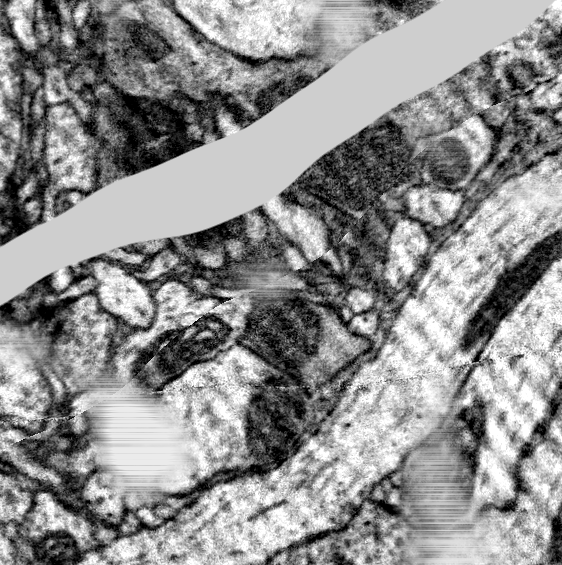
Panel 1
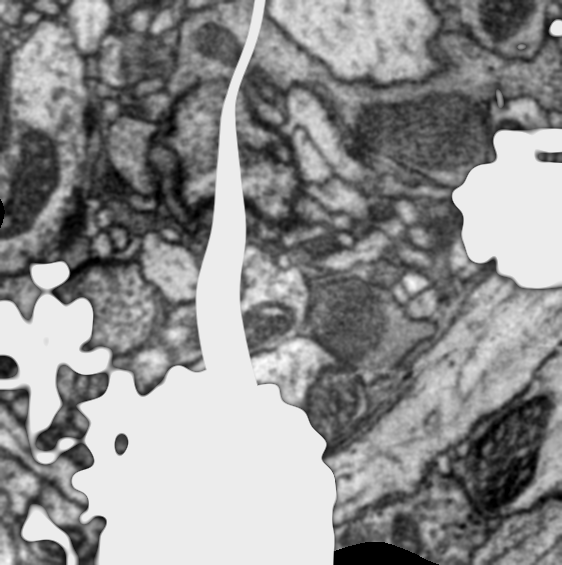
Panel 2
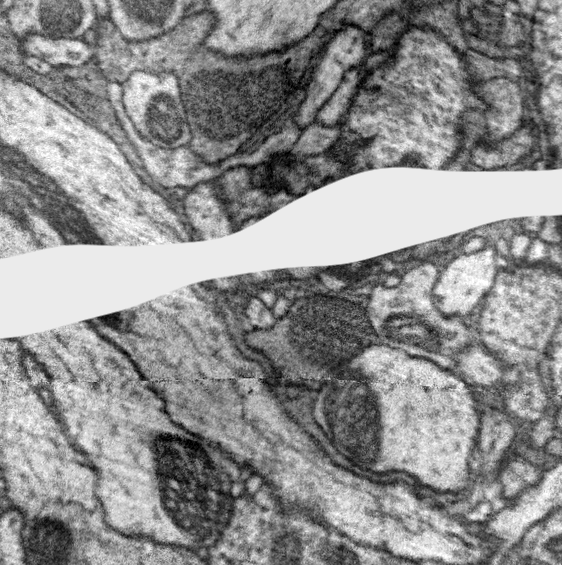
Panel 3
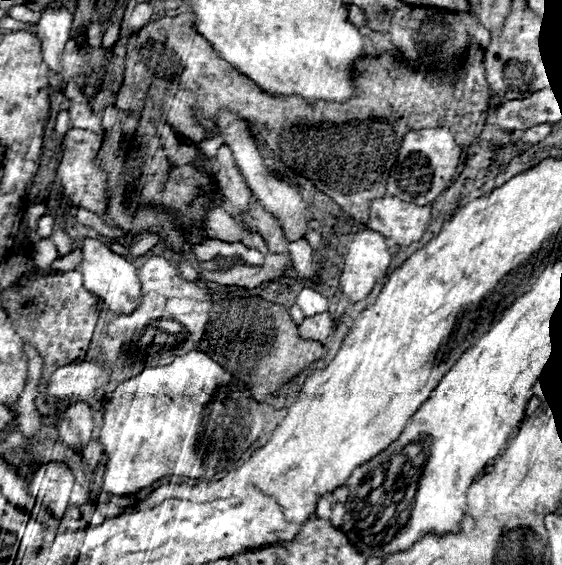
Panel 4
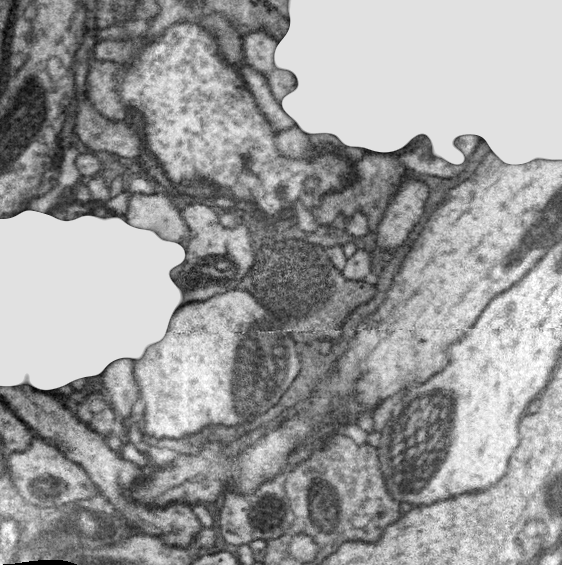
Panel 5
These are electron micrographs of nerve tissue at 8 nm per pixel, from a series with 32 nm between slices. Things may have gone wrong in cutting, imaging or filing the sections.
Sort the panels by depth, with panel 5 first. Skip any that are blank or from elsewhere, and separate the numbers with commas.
5, 3, 2, 4, 1

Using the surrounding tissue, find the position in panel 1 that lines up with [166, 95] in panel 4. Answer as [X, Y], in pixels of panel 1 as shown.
[146, 72]

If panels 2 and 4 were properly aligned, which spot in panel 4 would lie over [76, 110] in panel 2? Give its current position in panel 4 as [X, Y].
[33, 116]

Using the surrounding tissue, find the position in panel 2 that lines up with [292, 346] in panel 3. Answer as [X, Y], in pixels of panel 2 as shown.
[389, 338]

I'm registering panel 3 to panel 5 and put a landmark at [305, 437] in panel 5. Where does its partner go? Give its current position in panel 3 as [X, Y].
[306, 484]

